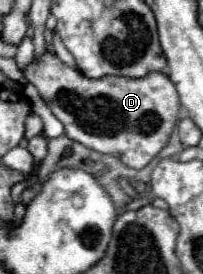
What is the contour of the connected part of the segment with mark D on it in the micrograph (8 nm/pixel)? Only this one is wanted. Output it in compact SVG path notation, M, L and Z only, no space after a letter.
M45 50L21 72L25 80L39 90L41 98L61 120L65 134L71 140L81 142L83 146L97 152L117 156L131 168L145 168L167 144L179 120L179 94L175 90L175 84L163 72L149 72L143 78L87 78L79 70L61 62L49 50Z

